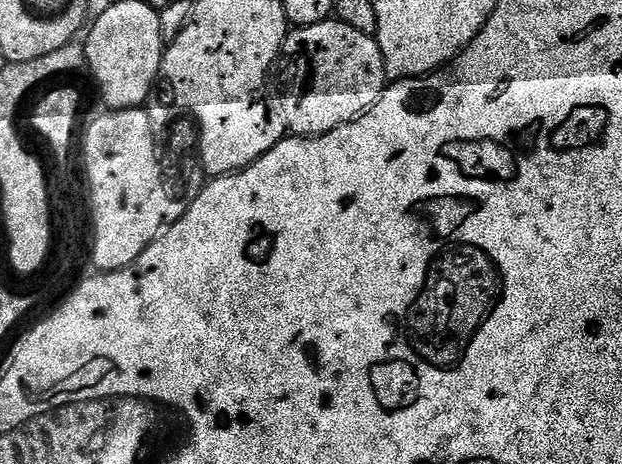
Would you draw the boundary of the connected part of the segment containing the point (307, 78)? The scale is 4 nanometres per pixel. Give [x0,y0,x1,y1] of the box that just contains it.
[278,18,388,136]

